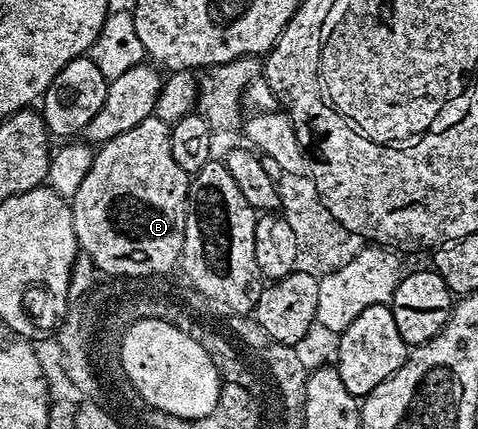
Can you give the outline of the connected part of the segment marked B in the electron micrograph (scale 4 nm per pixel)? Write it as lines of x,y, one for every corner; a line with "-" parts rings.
156,115
143,119
143,123
139,123
139,127
131,127
131,131
123,131
123,135
115,135
115,139
111,139
106,145
100,146
93,154
93,162
91,167
87,171
87,175
83,179
83,183
79,183
79,191
75,191
75,195
71,198
71,204
73,206
73,222
75,223
75,235
77,236
77,243
82,254
85,254
94,261
96,268
100,270
102,274
114,273
117,277
157,277
160,273
169,273
172,269
178,268
181,252
183,251
183,231
185,230
185,202
189,199
189,183
191,180
190,174
183,171
183,167
179,167
179,163
175,163
175,159
171,159
171,143
169,142
169,130
170,126
166,122
160,121

